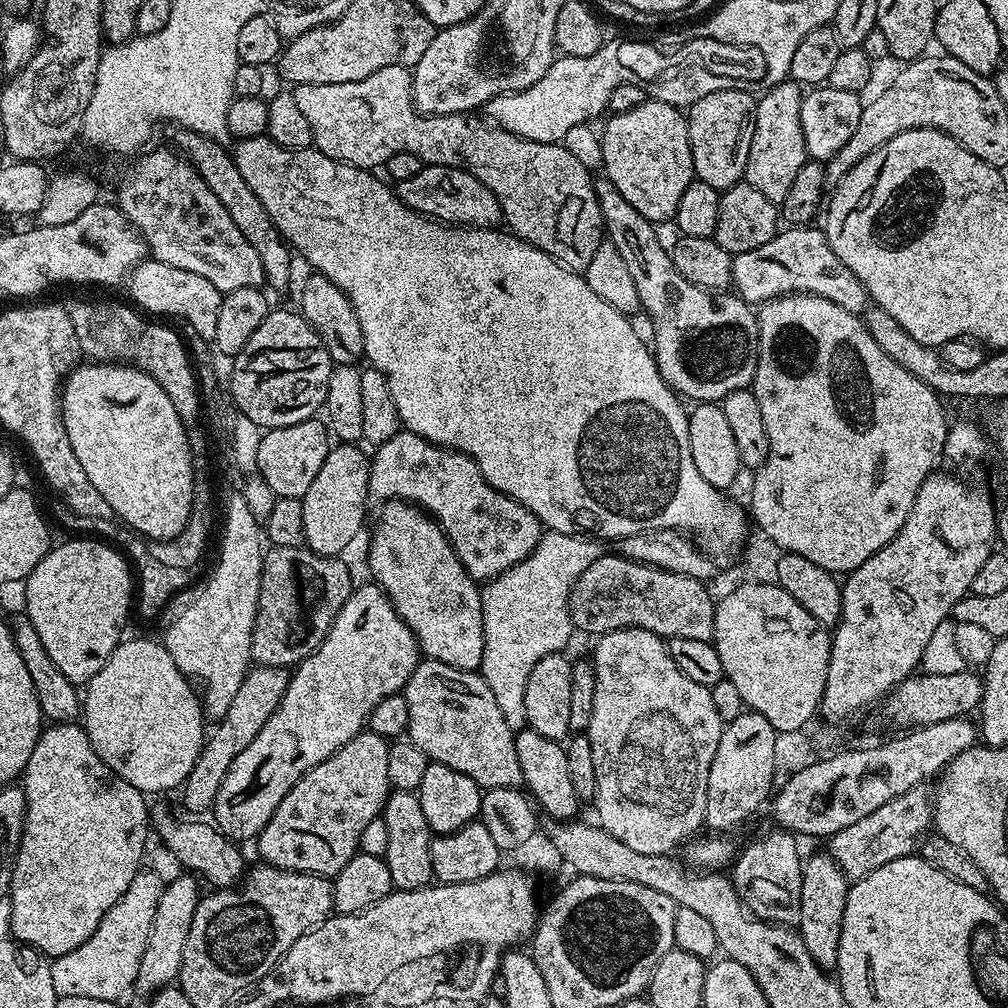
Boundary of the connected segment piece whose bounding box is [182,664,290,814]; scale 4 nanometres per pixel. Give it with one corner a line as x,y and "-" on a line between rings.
265,664
249,667
242,686
238,686
238,694
234,694
234,702
230,702
226,714
215,721
213,728
216,729
207,733
198,754
198,762
194,762
194,770
190,770
190,774
184,779
182,793
184,792
185,806
192,811
189,813
204,814
200,812
207,813
211,809
212,803
216,801
218,786
222,786
222,778
226,778
226,770
230,770
234,758
238,758
238,754
242,754
242,750
246,750
246,746
254,742
254,734
258,734
258,730
266,726
270,714
274,714
278,702
286,694
289,675
288,668
275,668

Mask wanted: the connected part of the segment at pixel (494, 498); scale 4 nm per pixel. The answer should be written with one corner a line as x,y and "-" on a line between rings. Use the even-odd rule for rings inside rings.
407,430
394,434
394,438
379,445
375,452
368,465
369,497
399,498
424,509
447,534
473,580
495,580
538,546
542,531
539,518
514,498
494,490
466,454
432,444

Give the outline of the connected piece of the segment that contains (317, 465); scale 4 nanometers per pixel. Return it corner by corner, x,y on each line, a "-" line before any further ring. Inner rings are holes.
319,419
303,420
294,426
270,428
258,446
258,470
275,496
299,496
310,490
310,482
322,470
330,447
330,433
-
329,440
329,441
328,441

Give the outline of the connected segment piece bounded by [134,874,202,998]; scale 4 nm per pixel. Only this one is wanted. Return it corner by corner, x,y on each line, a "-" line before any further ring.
180,875
184,876
176,876
163,885
153,925
150,926
150,934
142,953
141,965
138,966
134,988
136,992
140,991
144,998
151,997
152,993
160,988
169,987
180,978
182,954
186,950
186,938
190,938
190,922
194,922
194,910
202,895
201,885
195,875

